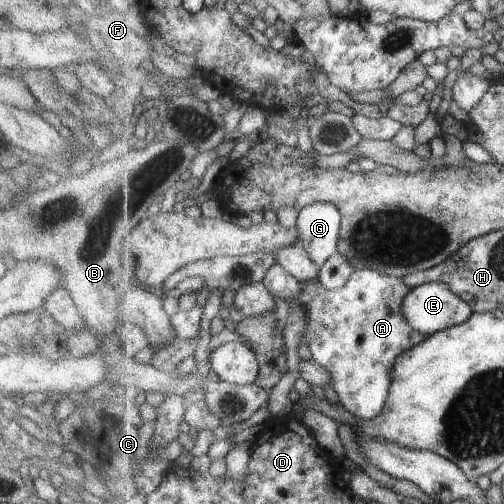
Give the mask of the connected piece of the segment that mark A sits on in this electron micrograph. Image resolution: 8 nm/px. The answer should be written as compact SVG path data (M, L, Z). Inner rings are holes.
M362 268L353 272L343 288L327 290L319 279L298 280L300 291L299 304L305 316L305 333L309 343L311 357L327 369L331 376L331 386L337 394L340 404L354 417L373 420L385 412L391 382L393 366L403 355L415 346L413 328L403 316L403 298L410 288L403 284L403 278L383 274L374 268Z

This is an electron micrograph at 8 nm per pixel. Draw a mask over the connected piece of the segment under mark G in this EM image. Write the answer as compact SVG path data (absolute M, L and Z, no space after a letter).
M317 201L299 211L297 217L297 230L299 230L299 242L297 246L305 248L311 258L321 266L319 270L327 264L327 260L338 251L340 241L341 212L333 204Z

